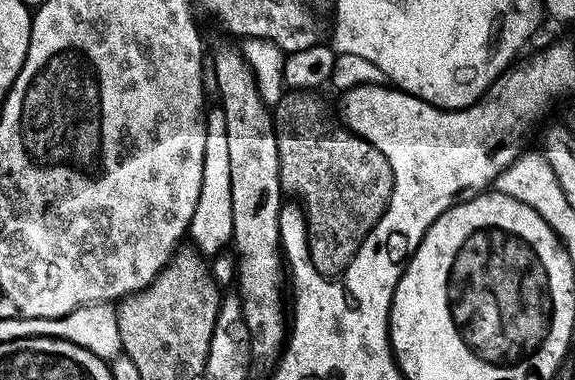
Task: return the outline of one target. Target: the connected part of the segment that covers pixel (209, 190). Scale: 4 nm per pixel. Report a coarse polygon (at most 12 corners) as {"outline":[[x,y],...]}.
{"outline":[[206,114],[203,189],[187,235],[202,256],[233,238],[225,114]]}

